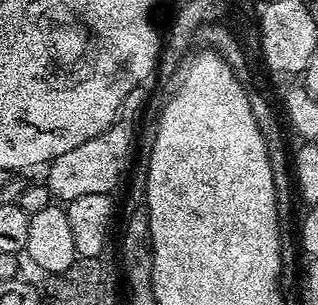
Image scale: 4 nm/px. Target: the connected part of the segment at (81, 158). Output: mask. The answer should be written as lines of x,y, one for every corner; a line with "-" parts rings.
143,90
131,91
126,97
124,106
110,129
106,133
98,133
98,137
90,137
82,145
70,149
70,153
62,153
62,157
53,159
47,164
46,182
57,200
67,201
86,197
89,193
112,195
115,187
129,174
133,166
132,142
136,139
136,114
144,107

